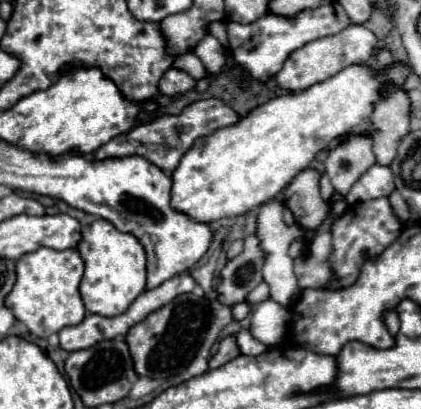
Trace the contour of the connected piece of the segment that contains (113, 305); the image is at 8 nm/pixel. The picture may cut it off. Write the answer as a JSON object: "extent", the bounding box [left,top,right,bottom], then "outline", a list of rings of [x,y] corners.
{"extent":[76,218,146,316],"outline":[[[96,218],[92,224],[82,226],[82,240],[76,246],[84,260],[84,276],[78,286],[84,308],[90,314],[118,316],[126,312],[128,304],[136,300],[146,286],[146,254],[142,244],[126,232],[120,232],[108,220]]]}

